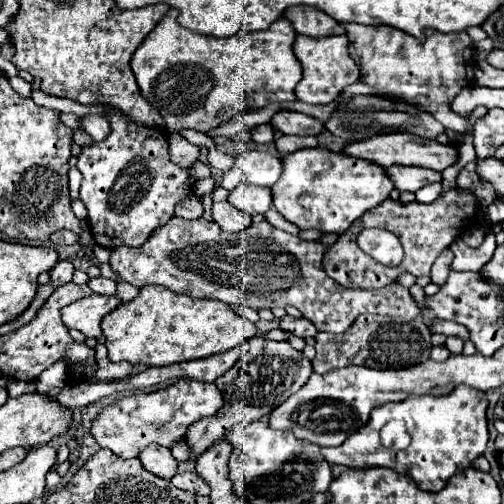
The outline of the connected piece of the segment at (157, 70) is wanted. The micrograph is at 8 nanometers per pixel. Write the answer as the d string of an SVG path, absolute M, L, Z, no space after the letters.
M169 9L169 13L145 37L145 41L137 47L137 51L131 57L131 69L135 73L143 97L161 113L171 133L177 133L183 127L207 133L231 121L243 111L255 111L275 101L297 99L295 85L301 79L301 65L293 55L293 41L297 33L293 25L287 23L285 17L273 21L267 31L251 31L227 39L217 39L181 27L177 23L177 15L179 15L177 9Z

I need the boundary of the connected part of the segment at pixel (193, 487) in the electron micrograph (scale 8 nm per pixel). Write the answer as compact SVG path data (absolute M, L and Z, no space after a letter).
M177 473L171 483L183 491L191 491L195 495L209 495L209 485L197 473Z

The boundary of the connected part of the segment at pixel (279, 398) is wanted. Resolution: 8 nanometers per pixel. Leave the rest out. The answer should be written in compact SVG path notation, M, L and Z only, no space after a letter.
M253 337L247 343L247 351L241 355L241 359L215 381L225 399L223 409L219 409L217 415L205 417L203 421L191 425L191 433L187 433L187 445L195 451L195 455L201 455L211 445L219 443L235 425L249 425L267 417L285 399L299 391L309 381L311 373L311 361L301 351L295 351L291 343Z

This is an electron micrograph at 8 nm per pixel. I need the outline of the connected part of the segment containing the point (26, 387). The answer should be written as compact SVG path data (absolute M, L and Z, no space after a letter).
M11 379L7 383L7 393L9 393L9 397L19 397L23 393L35 393L35 383L33 381L17 381L17 379Z

